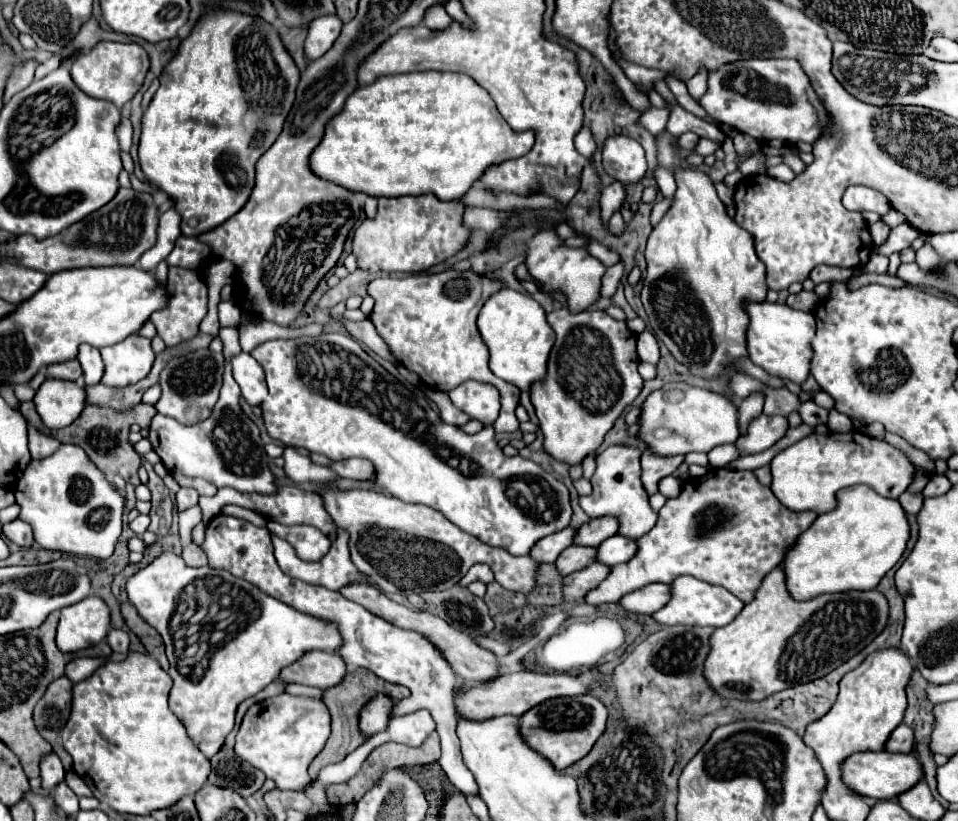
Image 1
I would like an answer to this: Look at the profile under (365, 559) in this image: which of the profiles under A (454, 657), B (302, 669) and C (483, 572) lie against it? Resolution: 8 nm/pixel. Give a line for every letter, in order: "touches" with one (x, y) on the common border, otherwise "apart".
A: touches (376, 586)
B: apart
C: touches (478, 563)

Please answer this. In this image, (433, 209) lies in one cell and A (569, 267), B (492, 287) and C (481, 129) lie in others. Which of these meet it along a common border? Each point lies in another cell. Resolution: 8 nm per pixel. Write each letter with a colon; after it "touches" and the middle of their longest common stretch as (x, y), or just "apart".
A: apart
B: touches (402, 274)
C: touches (418, 195)

